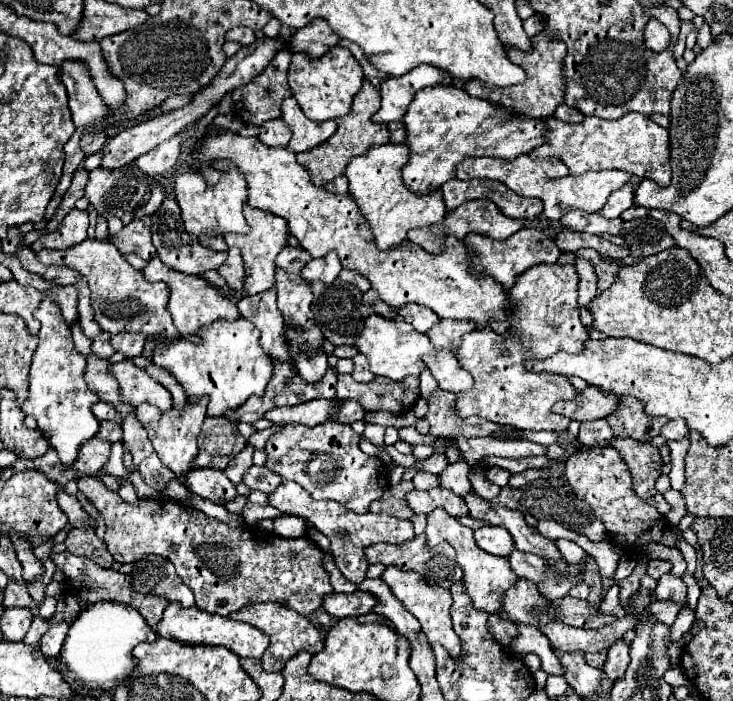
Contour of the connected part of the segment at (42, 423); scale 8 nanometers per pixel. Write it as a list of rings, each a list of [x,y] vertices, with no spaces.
[[[43,300],[35,312],[35,318],[41,322],[39,346],[33,354],[33,364],[29,372],[29,396],[21,406],[25,416],[37,420],[37,428],[43,438],[49,440],[49,446],[57,450],[61,464],[71,466],[79,458],[79,448],[85,440],[93,438],[99,430],[99,420],[93,416],[91,406],[99,402],[99,396],[89,388],[85,380],[85,358],[75,352],[71,330],[65,324],[61,310],[51,302]]]

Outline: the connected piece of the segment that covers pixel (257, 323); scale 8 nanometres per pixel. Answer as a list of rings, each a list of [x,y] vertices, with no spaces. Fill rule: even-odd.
[[[275,288],[263,294],[245,296],[237,302],[239,312],[245,320],[249,320],[259,332],[259,344],[269,358],[277,358],[281,362],[289,362],[293,368],[293,358],[289,356],[289,348],[283,338],[283,316],[275,302]]]

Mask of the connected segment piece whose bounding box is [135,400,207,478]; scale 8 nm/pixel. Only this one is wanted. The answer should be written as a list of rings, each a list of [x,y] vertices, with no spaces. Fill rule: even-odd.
[[[199,400],[197,404],[187,404],[183,410],[171,408],[169,412],[159,412],[159,408],[151,404],[139,404],[135,408],[137,418],[141,420],[143,428],[149,434],[149,440],[153,442],[155,454],[159,456],[163,466],[167,466],[177,478],[183,478],[191,470],[191,462],[199,452],[197,438],[201,432],[201,424],[205,420],[205,404],[207,400]]]

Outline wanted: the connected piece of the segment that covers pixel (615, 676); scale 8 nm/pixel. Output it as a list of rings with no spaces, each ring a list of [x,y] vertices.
[[[617,640],[607,652],[603,672],[605,672],[607,680],[611,680],[615,684],[621,676],[625,676],[627,666],[629,666],[629,644],[625,644],[623,640]]]

